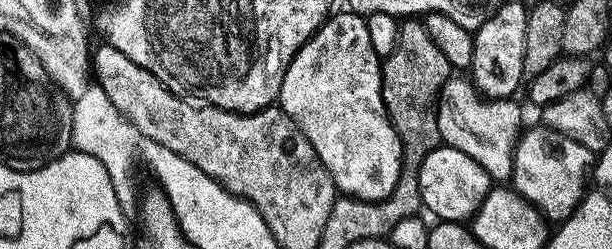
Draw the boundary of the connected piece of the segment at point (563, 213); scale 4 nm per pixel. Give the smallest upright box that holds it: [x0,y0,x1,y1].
[513,125,596,225]

